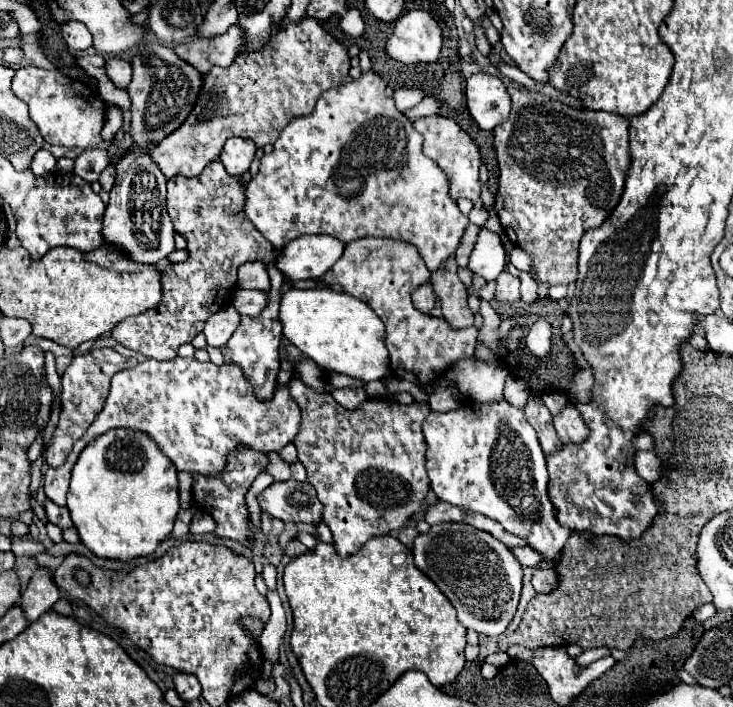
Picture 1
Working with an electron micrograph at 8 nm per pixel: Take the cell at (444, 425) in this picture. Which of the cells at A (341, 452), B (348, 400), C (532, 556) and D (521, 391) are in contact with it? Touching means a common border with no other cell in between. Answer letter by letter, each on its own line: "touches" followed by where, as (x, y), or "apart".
A: touches (426, 450)
B: apart
C: touches (538, 552)
D: touches (512, 404)

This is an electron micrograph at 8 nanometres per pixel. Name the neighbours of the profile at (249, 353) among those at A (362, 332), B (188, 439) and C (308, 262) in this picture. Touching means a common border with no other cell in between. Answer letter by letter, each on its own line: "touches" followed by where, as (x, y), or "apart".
A: touches (278, 315)
B: touches (251, 382)
C: touches (280, 272)

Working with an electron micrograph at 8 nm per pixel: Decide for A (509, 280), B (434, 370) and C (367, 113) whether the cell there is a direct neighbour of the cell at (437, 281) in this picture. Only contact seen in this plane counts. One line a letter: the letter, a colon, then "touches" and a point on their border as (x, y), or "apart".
A: apart
B: touches (455, 328)
C: touches (442, 262)

